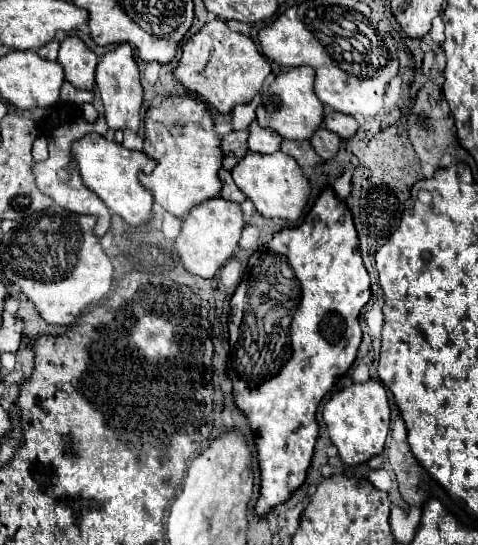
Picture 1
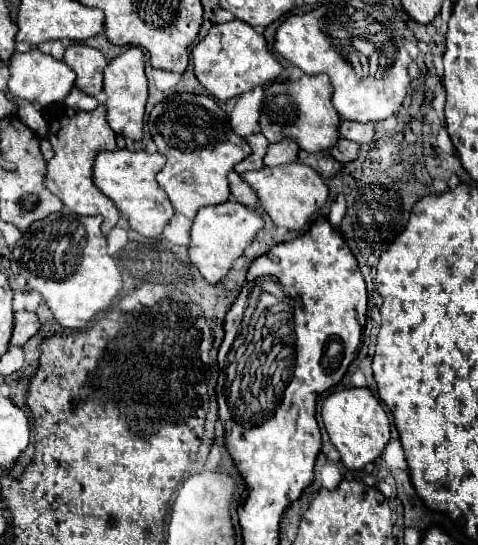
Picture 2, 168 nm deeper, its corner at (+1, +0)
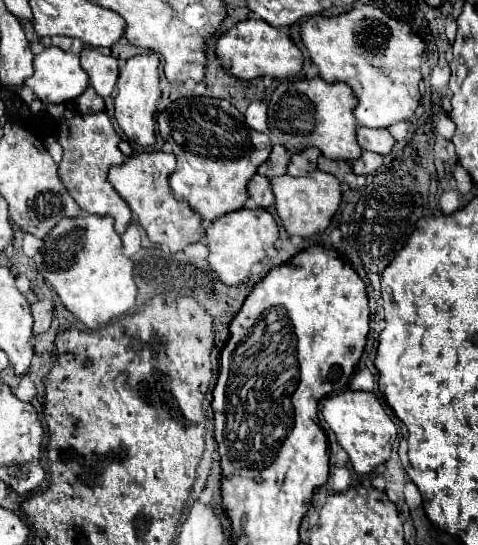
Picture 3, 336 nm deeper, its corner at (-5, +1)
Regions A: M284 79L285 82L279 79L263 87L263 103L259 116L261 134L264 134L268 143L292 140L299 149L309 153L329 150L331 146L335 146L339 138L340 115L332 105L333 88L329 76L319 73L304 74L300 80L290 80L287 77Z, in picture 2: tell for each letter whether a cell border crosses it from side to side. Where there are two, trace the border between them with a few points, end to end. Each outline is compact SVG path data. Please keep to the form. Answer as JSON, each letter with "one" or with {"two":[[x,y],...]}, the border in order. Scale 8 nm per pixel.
{"A":"one"}

